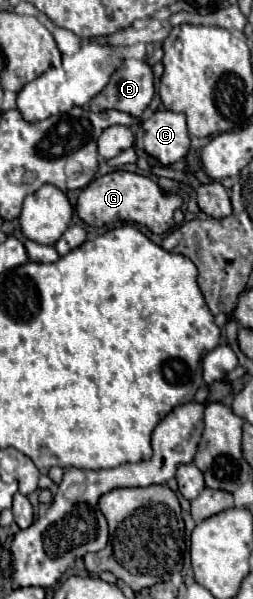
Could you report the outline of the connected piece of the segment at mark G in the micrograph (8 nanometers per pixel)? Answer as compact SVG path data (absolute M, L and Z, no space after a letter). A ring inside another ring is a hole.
M111 172L95 178L89 186L85 186L77 200L77 214L89 226L107 226L117 222L137 222L147 226L153 234L169 232L173 222L173 212L181 206L181 198L177 194L167 194L153 180L133 172Z

